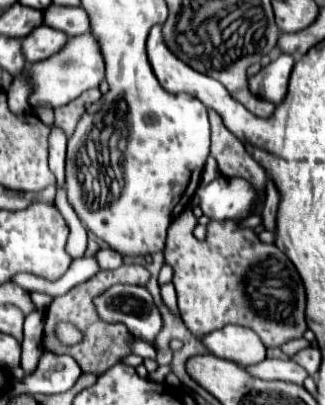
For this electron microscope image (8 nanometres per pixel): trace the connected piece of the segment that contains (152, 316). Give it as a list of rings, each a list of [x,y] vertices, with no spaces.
[[[116,284],[94,298],[94,304],[102,320],[126,324],[136,338],[142,338],[152,346],[164,326],[160,310],[154,306],[152,294],[144,286]]]

